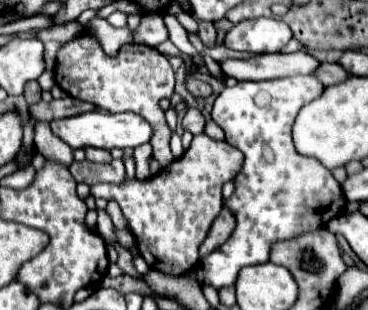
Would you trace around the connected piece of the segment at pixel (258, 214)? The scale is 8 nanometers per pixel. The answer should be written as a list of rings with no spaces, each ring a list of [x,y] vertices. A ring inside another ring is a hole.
[[[290,76],[290,78],[276,78],[264,82],[238,82],[234,88],[224,88],[216,98],[212,120],[226,132],[226,142],[236,146],[244,154],[246,162],[242,164],[240,174],[236,174],[234,178],[234,194],[224,202],[224,206],[236,218],[236,228],[232,236],[218,250],[208,254],[208,258],[204,258],[198,264],[198,284],[202,286],[210,284],[214,288],[232,286],[238,278],[238,272],[244,266],[264,264],[270,260],[272,244],[282,240],[292,240],[316,228],[324,228],[334,218],[334,204],[336,204],[336,216],[346,208],[348,200],[344,198],[342,188],[334,180],[330,170],[326,166],[320,166],[316,158],[298,154],[292,142],[292,124],[300,108],[306,102],[318,98],[322,90],[324,86],[320,86],[320,82],[316,82],[316,78],[312,76]]]

